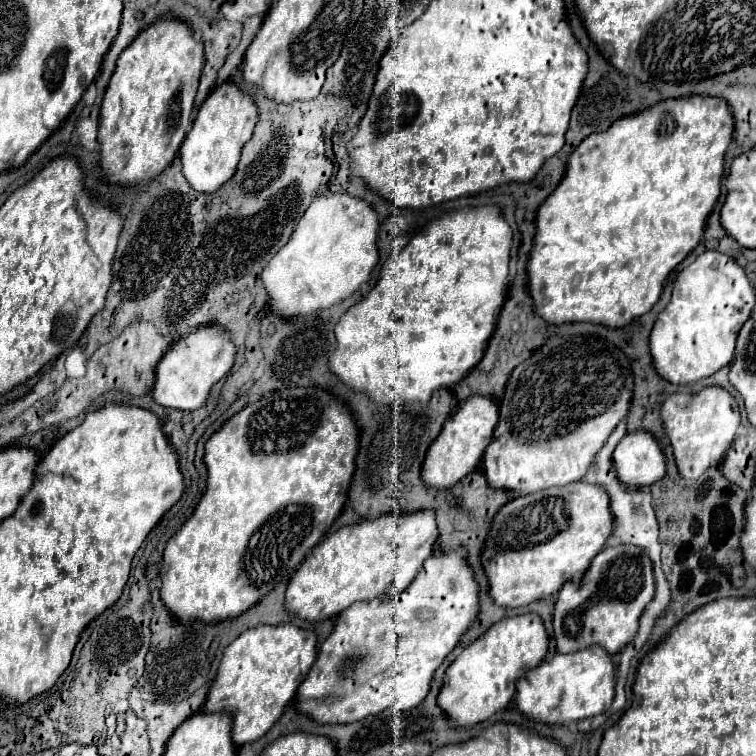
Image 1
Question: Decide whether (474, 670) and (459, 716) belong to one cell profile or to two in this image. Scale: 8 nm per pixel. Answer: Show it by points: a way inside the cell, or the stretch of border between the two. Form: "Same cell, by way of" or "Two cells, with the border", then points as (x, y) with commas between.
Same cell, by way of (466, 706)

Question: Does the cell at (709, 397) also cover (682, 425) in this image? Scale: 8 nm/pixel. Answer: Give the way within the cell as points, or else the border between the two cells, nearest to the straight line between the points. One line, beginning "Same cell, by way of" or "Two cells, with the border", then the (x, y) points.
Same cell, by way of (683, 418)

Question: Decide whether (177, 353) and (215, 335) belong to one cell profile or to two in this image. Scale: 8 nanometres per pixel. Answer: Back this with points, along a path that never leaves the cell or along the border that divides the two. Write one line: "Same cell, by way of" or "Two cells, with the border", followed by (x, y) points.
Same cell, by way of (184, 353)

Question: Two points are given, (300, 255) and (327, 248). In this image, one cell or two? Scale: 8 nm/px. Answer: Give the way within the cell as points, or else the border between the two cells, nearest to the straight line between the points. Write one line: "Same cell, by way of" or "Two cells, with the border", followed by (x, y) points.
Same cell, by way of (314, 257)

